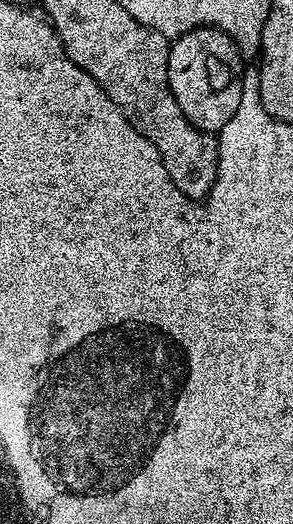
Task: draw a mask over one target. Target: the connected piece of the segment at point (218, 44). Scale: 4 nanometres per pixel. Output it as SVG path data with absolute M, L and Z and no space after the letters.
M203 26L175 39L168 51L170 92L178 100L178 108L182 108L191 126L209 132L223 131L232 122L234 112L238 112L238 100L242 100L246 62L240 57L236 42L215 26Z

